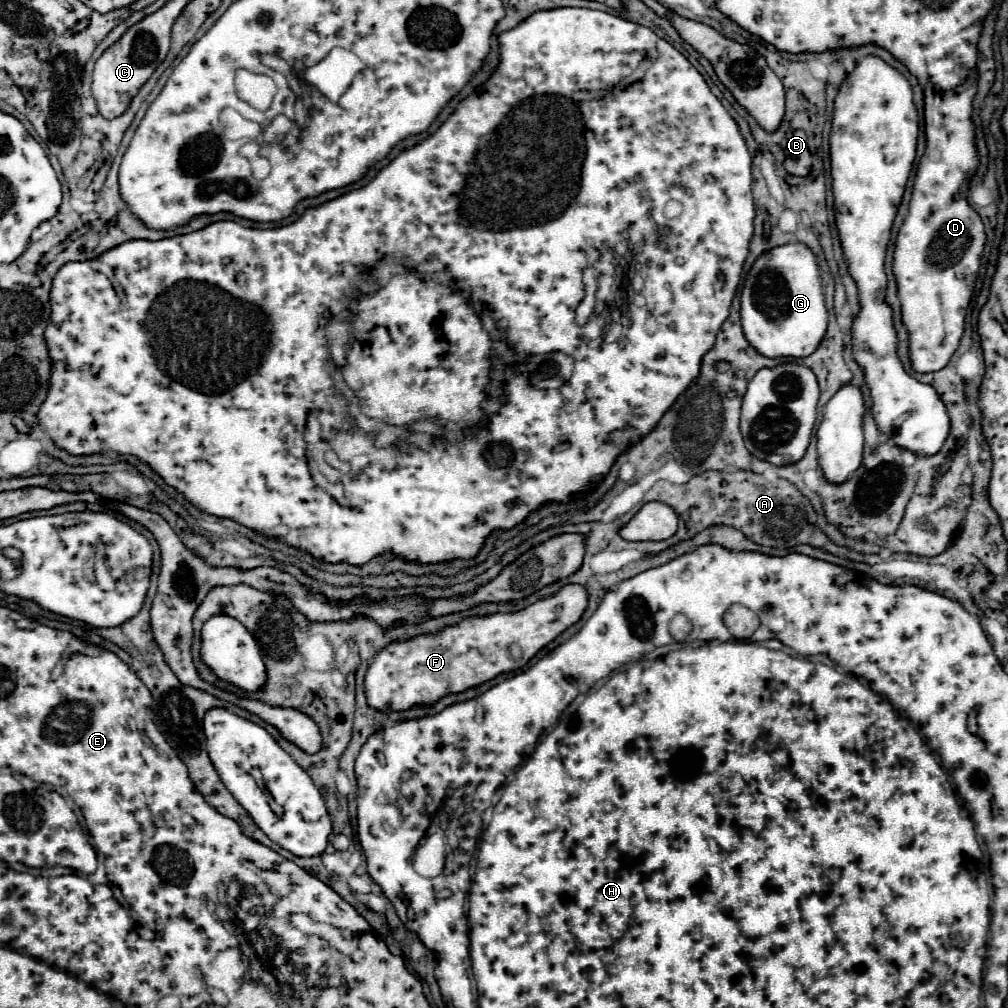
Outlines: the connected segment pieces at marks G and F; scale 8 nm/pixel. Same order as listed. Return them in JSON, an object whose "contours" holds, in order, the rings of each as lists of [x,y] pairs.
{"contours":[[[[790,241],[762,253],[742,287],[742,327],[750,345],[766,357],[806,357],[820,345],[828,325],[818,261],[806,243]]],[[[568,583],[554,595],[538,599],[536,603],[514,611],[514,613],[494,613],[484,617],[464,617],[460,623],[444,627],[434,635],[418,635],[406,641],[392,641],[382,647],[374,657],[364,677],[364,689],[368,705],[378,711],[404,711],[418,703],[434,703],[448,693],[460,693],[468,687],[480,685],[494,679],[500,673],[524,667],[542,647],[556,639],[564,629],[574,625],[584,609],[588,607],[588,591],[578,583]]]]}

